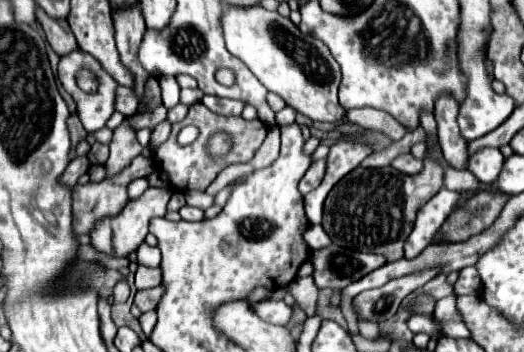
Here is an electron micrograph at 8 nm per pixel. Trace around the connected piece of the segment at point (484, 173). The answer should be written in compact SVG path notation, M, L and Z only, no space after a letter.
M483 148L481 152L477 152L477 156L473 156L473 160L469 160L467 168L477 176L477 180L485 182L485 184L495 184L501 168L503 168L503 154L495 148Z

